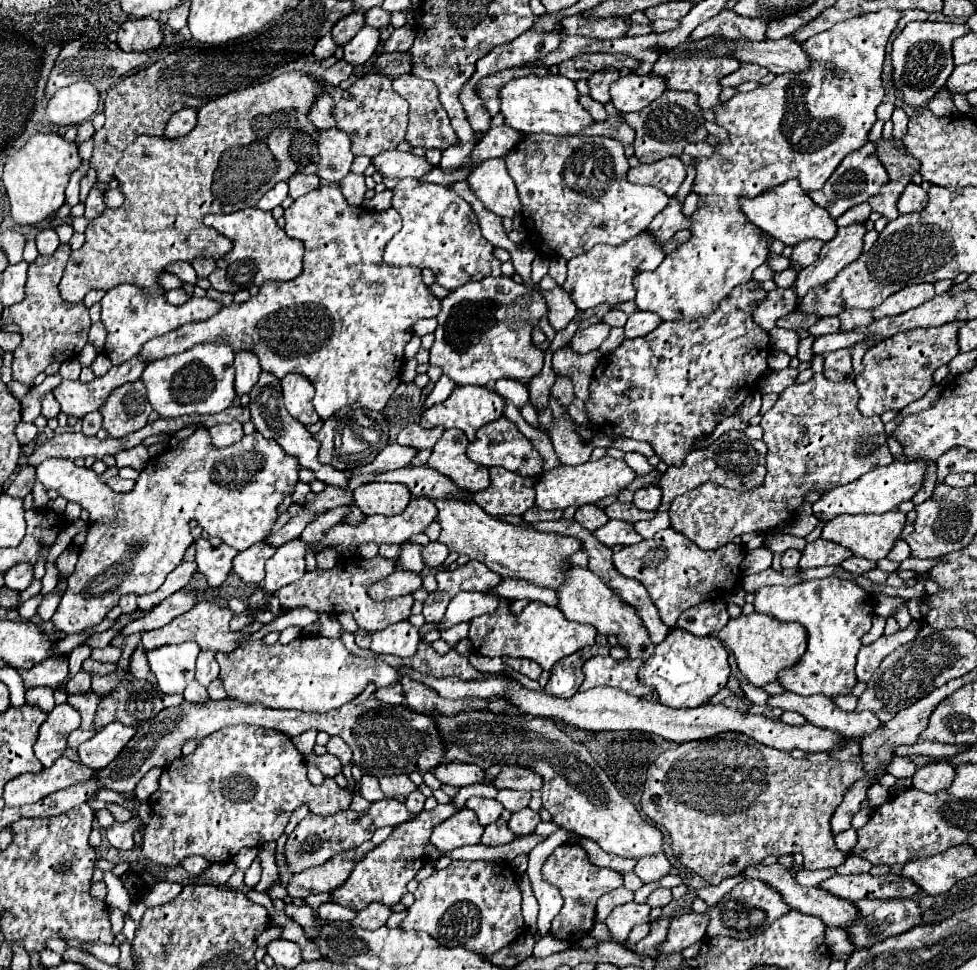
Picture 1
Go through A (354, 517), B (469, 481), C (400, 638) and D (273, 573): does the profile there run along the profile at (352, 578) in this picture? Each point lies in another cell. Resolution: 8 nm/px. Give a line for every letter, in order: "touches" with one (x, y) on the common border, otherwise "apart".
A: apart
B: apart
C: touches (389, 625)
D: touches (289, 583)

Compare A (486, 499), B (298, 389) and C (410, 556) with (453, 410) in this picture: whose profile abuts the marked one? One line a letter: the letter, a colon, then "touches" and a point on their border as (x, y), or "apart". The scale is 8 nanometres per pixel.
A: apart
B: apart
C: apart

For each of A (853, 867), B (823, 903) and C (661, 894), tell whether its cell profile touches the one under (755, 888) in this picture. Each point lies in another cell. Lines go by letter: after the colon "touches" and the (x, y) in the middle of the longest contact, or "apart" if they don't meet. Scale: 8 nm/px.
A: apart
B: touches (771, 889)
C: apart

